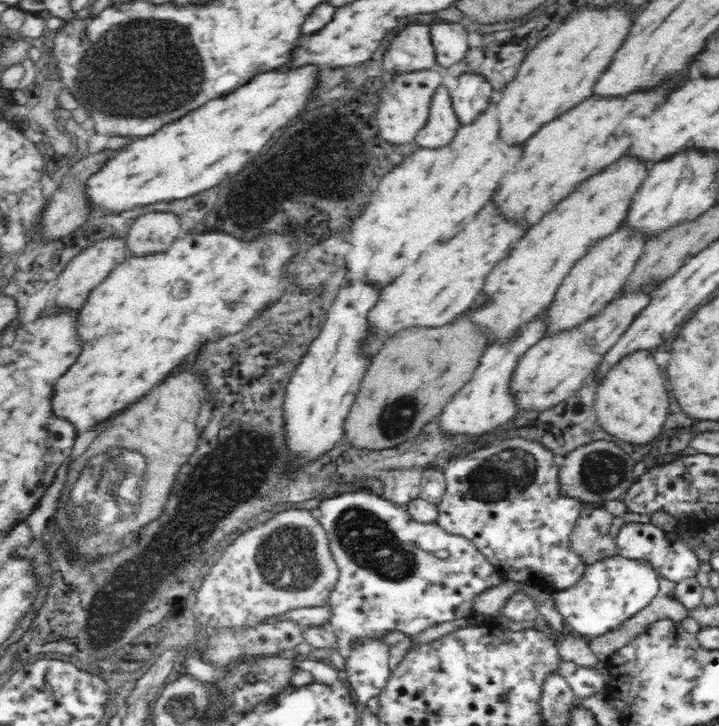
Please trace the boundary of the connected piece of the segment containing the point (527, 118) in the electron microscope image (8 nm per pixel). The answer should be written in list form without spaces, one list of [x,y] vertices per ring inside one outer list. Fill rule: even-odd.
[[[578,10],[554,34],[532,48],[514,80],[504,88],[504,94],[496,96],[500,102],[493,103],[500,122],[498,140],[506,146],[520,146],[540,126],[584,102],[592,94],[596,76],[610,64],[612,54],[628,34],[628,28],[630,18],[624,10]]]

